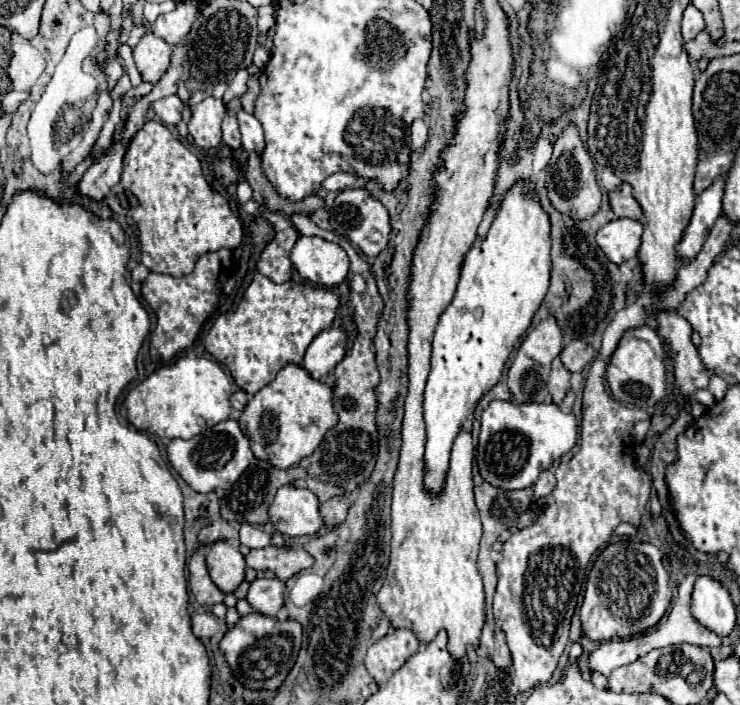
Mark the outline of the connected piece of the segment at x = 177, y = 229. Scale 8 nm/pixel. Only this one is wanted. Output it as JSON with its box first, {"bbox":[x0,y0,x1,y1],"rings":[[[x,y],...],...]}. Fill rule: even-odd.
{"bbox":[106,121,242,277],"rings":[[[146,121],[146,125],[134,135],[134,139],[128,145],[126,157],[124,157],[124,171],[120,183],[110,191],[106,197],[110,209],[114,213],[122,213],[122,199],[126,197],[128,209],[126,215],[132,217],[140,231],[140,243],[142,243],[142,263],[156,273],[166,273],[172,277],[184,277],[194,269],[194,263],[200,255],[208,251],[218,251],[222,247],[236,249],[242,241],[242,225],[232,215],[228,201],[210,189],[202,175],[200,161],[194,153],[190,153],[180,139],[172,135],[172,131],[162,125],[160,121]]]}

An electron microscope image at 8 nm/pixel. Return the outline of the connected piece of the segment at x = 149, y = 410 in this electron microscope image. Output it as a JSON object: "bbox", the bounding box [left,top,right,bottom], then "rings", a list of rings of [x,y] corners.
{"bbox":[120,357,232,439],"rings":[[[180,357],[178,363],[174,365],[166,365],[160,367],[158,371],[154,371],[148,379],[144,379],[140,385],[136,385],[134,389],[130,389],[130,393],[120,406],[120,413],[125,417],[138,431],[146,431],[152,435],[158,435],[162,439],[192,439],[200,433],[198,427],[198,419],[204,419],[208,427],[226,421],[232,415],[232,407],[230,407],[230,395],[232,395],[232,383],[228,379],[228,375],[224,373],[224,369],[206,359],[206,357]]]}

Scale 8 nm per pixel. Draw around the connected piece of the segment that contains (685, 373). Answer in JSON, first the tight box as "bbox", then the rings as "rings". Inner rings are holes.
{"bbox":[654,311,710,399],"rings":[[[654,311],[654,319],[658,323],[658,335],[670,347],[670,363],[674,367],[676,383],[686,399],[690,399],[694,391],[708,387],[710,381],[710,375],[698,357],[698,349],[690,341],[692,327],[676,311]]]}

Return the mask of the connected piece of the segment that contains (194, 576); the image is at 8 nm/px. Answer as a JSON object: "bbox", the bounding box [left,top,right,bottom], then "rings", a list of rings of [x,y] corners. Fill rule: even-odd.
{"bbox":[188,547,224,609],"rings":[[[198,547],[196,553],[192,555],[190,559],[190,565],[188,565],[188,583],[190,583],[190,591],[192,595],[196,597],[196,601],[210,609],[214,603],[222,603],[224,601],[224,593],[212,583],[210,575],[208,575],[208,569],[206,569],[206,549],[204,547]]]}

